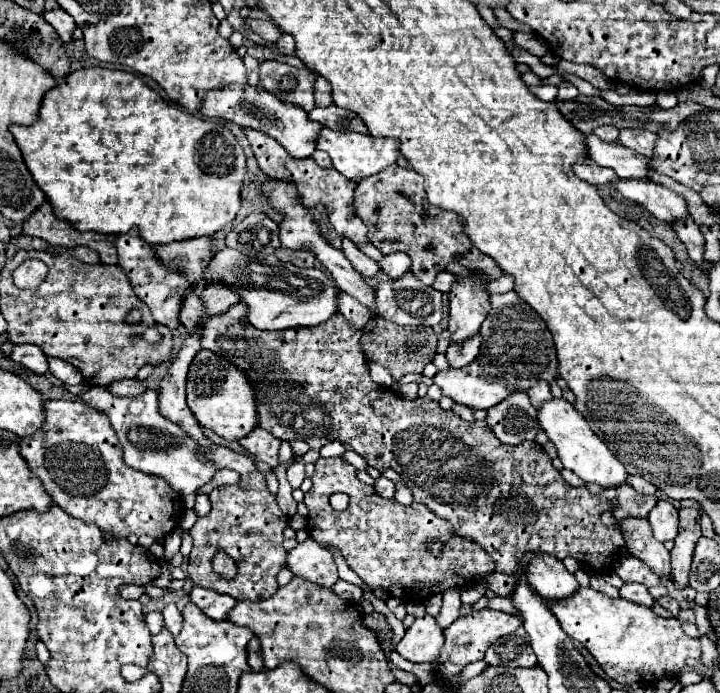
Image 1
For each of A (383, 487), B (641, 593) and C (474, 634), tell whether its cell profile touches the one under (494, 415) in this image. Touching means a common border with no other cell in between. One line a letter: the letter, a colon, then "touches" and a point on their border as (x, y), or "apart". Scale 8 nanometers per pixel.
A: apart
B: apart
C: apart

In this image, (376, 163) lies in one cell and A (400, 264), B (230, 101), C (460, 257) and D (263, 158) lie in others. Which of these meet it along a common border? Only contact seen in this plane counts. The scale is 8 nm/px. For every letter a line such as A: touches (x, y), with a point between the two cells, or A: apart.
A: apart
B: touches (318, 137)
C: touches (378, 172)
D: touches (340, 172)

